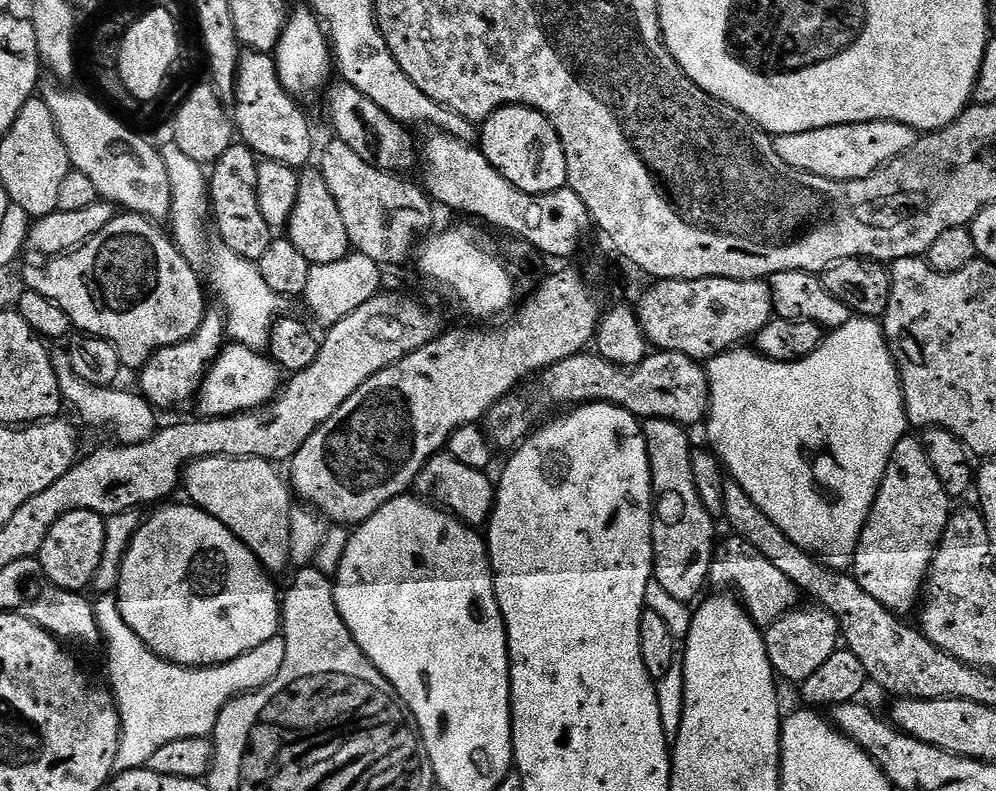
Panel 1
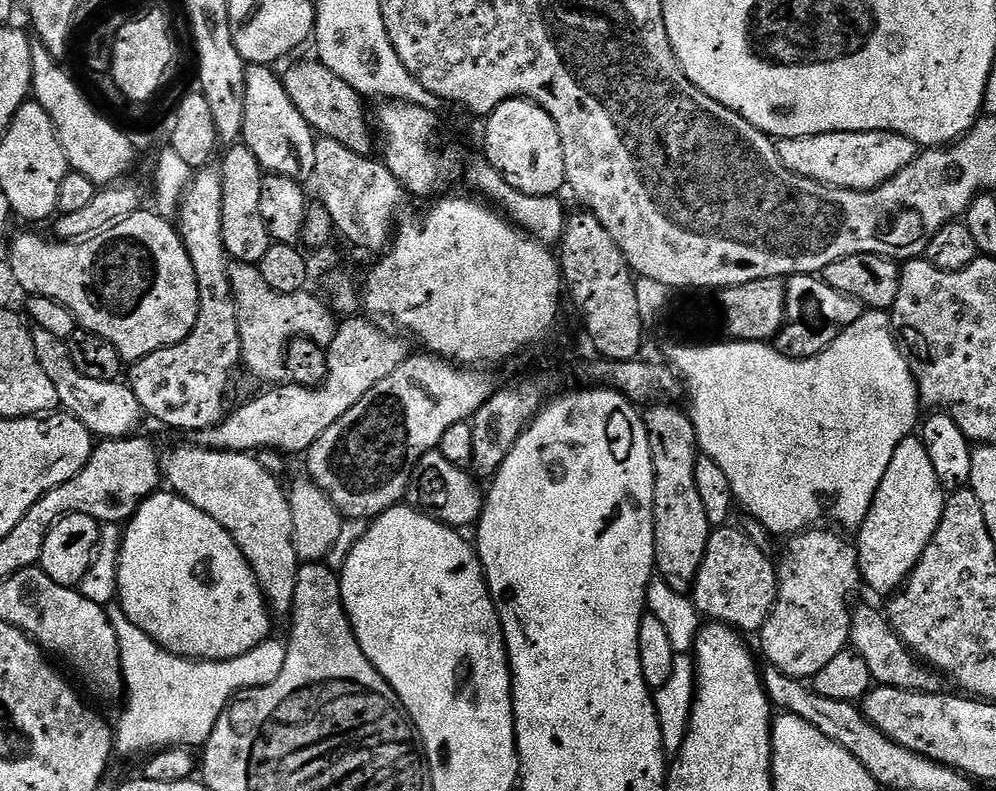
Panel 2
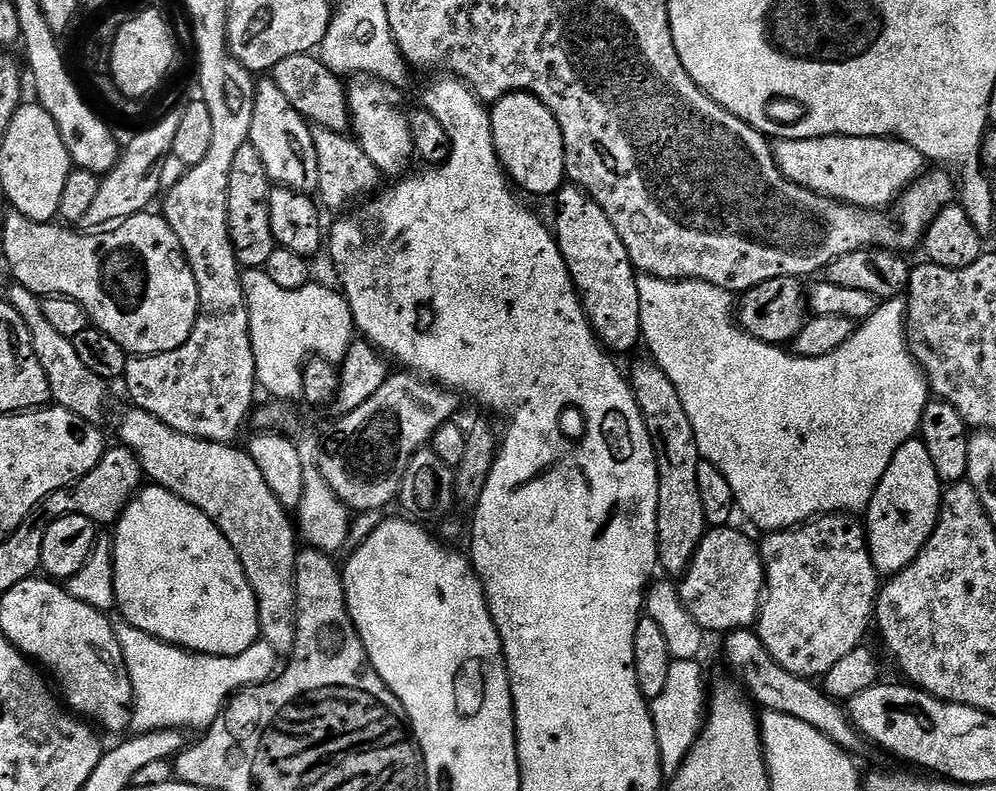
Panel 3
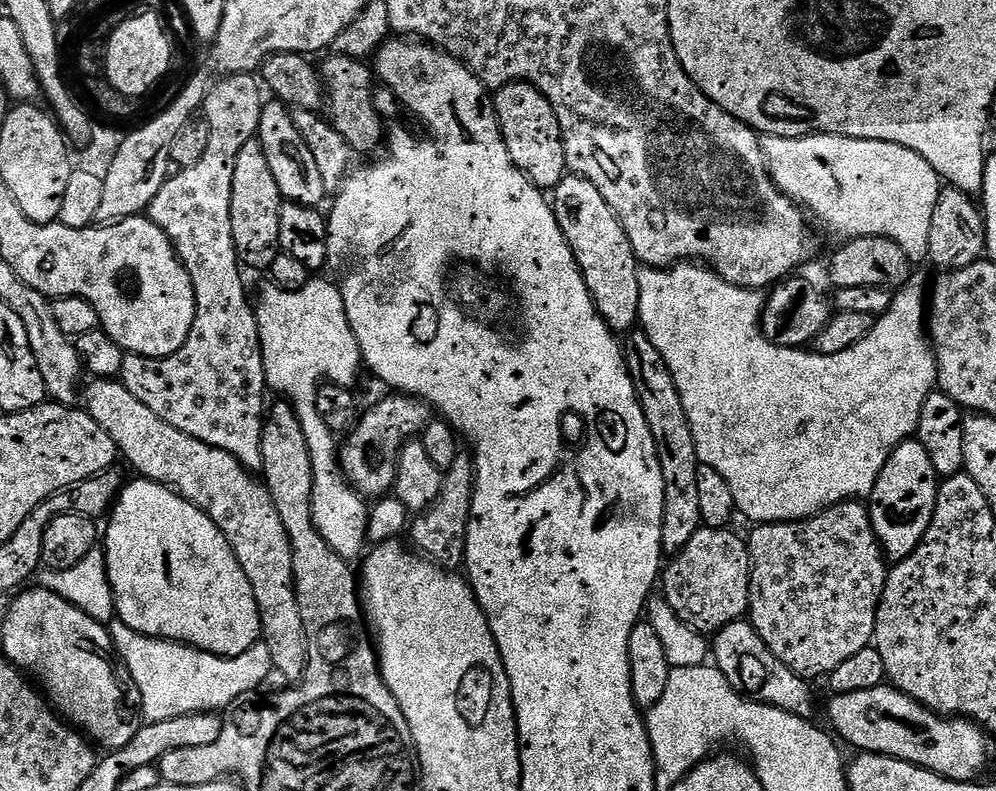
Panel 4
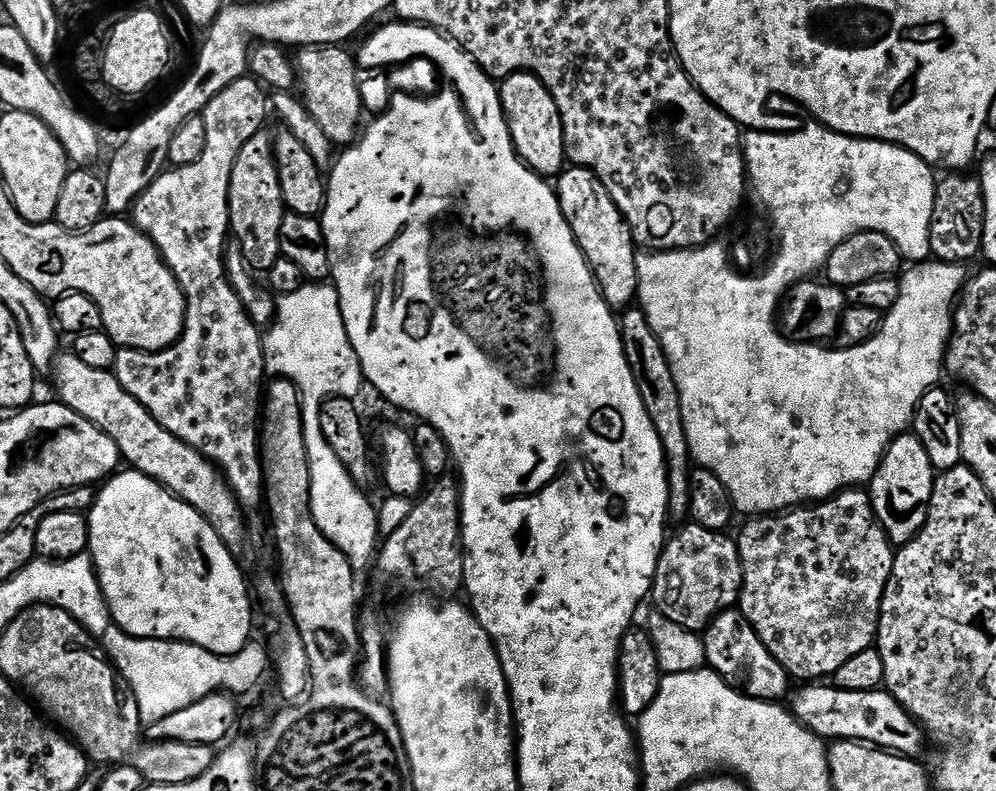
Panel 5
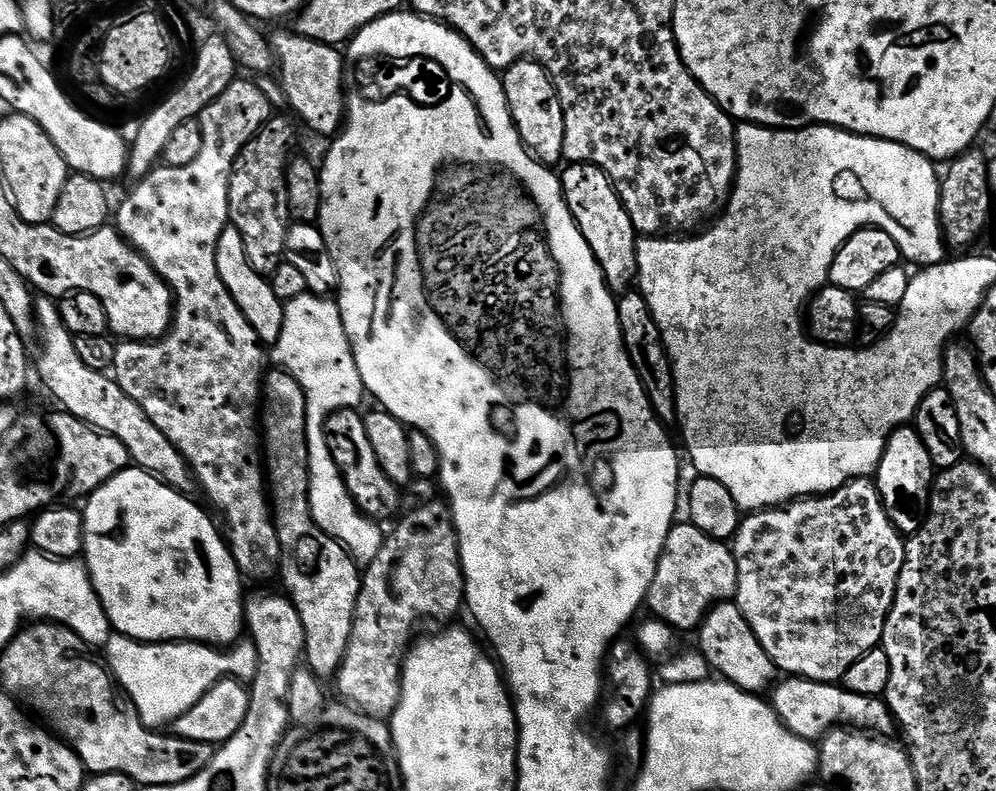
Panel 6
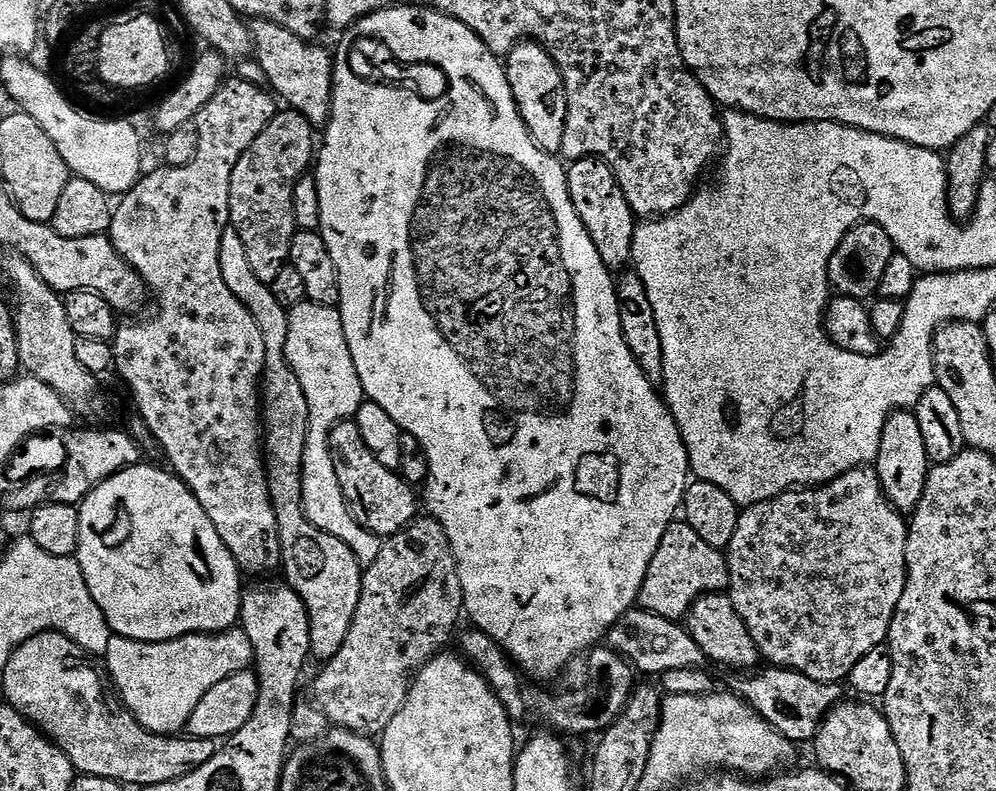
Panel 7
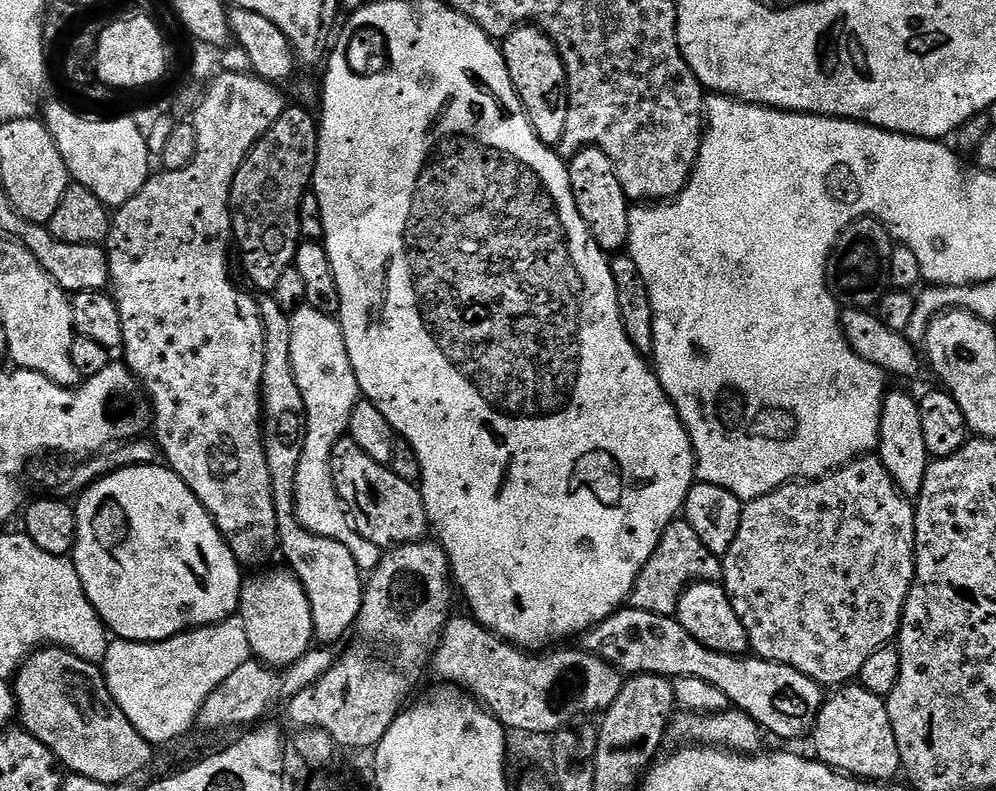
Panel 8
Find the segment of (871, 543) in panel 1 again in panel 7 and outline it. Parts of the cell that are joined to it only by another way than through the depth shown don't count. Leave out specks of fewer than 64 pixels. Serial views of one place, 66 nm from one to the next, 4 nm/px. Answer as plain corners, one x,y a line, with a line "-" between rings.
915,411
893,412
882,430
880,449
874,467
876,473
880,475
884,496
896,507
896,511
901,514
915,512
918,502
922,502
922,494
926,490
930,471
930,461
926,454
926,446
922,442
922,430
918,427

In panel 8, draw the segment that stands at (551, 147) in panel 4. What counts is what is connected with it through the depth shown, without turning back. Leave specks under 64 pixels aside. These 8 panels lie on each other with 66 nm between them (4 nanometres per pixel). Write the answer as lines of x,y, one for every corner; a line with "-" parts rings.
521,26
504,37
502,51
506,70
510,70
510,82
522,102
526,118
530,118
530,126
534,126
534,134
546,145
559,145
566,130
568,75
554,42
541,28

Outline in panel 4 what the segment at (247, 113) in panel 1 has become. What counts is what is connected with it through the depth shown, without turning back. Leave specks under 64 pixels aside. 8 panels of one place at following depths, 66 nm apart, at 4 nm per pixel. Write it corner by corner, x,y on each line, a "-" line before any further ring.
277,100
265,103
262,118
259,120
257,139
260,141
262,150
266,150
266,163
274,173
274,182
278,182
281,197
289,204
320,208
329,192
322,182
321,175
318,174
314,155
307,149
306,140
298,132
287,105

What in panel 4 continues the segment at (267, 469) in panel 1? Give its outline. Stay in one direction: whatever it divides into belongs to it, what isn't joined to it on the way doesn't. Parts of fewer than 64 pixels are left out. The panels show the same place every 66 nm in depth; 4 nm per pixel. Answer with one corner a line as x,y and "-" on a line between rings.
99,378
91,381
92,385
85,387
82,392
82,400
85,400
86,411
88,415
94,418
94,422
98,422
98,426
102,426
102,430
106,430
106,434
110,434
110,438
118,449
119,455
128,459
130,467
136,471
145,480
152,480
156,484
168,488
171,492
176,492
186,502
190,502
198,510
202,510
214,522
214,526
218,526
218,530
222,530
222,534
226,538
226,542
230,542
230,550
234,550
234,558
238,558
238,566
242,566
242,574
246,574
246,578
250,581
250,590
254,590
254,602
258,602
258,614
260,615
260,635
262,642
266,646
266,650
270,650
270,662
273,669
284,680
284,682
298,682
304,676
304,671
308,665
308,643
306,642
306,630
302,626
302,610
298,610
298,602
296,601
296,583
294,582
294,570
292,566
292,551
290,550
290,540
286,526
282,526
282,518
278,518
278,510
274,510
274,498
270,498
268,489
253,473
247,468
243,468
236,458
230,454
226,454
226,450
218,450
214,446
206,446
206,442
198,442
198,438
190,438
190,434
182,434
182,430
178,430
174,426
170,426
170,422
162,422
162,418
158,418
158,414
154,414
154,410
149,410
147,406
142,406
142,402
138,402
138,398
134,398
134,394
130,394
130,390
126,390
126,386
119,379
102,380

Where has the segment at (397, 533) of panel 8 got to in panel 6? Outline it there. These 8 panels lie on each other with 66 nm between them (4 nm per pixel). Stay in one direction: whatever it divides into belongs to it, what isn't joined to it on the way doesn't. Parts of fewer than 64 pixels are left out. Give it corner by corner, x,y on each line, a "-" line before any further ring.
355,408
338,410
330,414
324,423
326,446
330,446
330,454
342,474
348,487
348,493
360,507
360,511
373,522
385,522
400,508
401,485
390,482
386,478
386,470
378,466
378,458
374,455
374,446
370,446
370,434
366,434
364,416

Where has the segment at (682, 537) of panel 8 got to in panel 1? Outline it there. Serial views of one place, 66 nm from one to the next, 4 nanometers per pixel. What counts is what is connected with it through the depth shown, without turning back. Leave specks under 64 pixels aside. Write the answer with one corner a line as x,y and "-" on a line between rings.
729,535
729,540
719,541
716,555
712,557
710,574
708,575
711,587
716,590
731,590
738,597
750,618
761,630
767,630
774,622
793,611
801,603
802,593
782,570
777,570
771,562
766,562
750,542
741,536

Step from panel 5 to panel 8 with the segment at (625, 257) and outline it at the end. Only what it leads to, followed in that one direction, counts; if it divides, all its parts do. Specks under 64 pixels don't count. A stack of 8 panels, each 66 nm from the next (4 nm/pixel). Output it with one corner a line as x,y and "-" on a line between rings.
583,148
567,161
567,166
578,214
582,214
588,223
594,242
598,242
605,254
619,253
628,242
630,201
622,190
622,182
618,182
614,162
610,162
610,158
600,148

